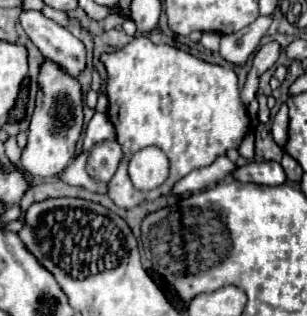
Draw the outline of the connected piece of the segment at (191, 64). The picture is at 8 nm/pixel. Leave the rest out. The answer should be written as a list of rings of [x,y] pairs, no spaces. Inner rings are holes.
[[[136,37],[126,47],[122,47],[122,51],[102,55],[102,61],[108,71],[108,101],[110,101],[108,119],[114,125],[116,141],[122,147],[122,161],[118,165],[118,171],[108,183],[108,197],[118,207],[132,209],[144,201],[166,195],[174,187],[174,183],[186,177],[192,169],[210,165],[216,157],[226,155],[228,149],[238,149],[244,135],[250,131],[250,117],[248,117],[246,107],[240,101],[238,77],[230,67],[206,63],[176,47],[154,45],[148,37]],[[148,145],[154,145],[166,153],[166,157],[170,159],[170,175],[164,185],[152,191],[138,191],[128,177],[128,161],[136,151]]]

